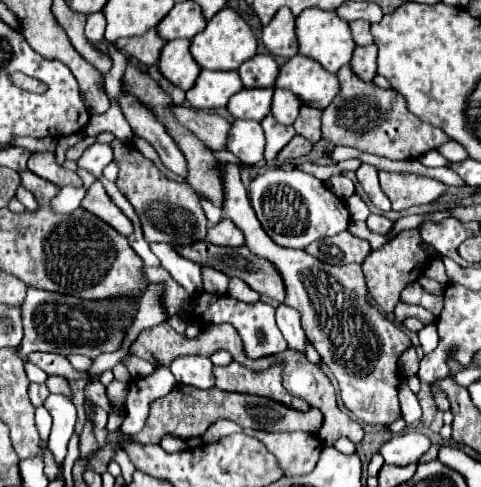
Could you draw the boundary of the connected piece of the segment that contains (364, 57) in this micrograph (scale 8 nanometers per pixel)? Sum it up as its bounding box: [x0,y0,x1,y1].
[350,45,378,81]

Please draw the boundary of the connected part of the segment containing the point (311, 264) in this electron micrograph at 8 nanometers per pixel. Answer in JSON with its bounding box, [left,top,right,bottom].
[222,163,410,427]

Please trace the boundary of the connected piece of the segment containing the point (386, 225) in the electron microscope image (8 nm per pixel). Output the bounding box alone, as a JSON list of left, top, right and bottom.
[366,213,394,235]

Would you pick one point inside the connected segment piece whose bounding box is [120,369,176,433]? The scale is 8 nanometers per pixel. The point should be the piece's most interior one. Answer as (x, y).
(143, 391)

